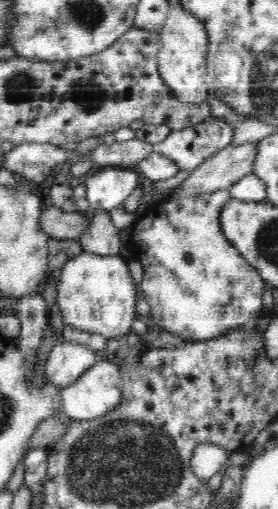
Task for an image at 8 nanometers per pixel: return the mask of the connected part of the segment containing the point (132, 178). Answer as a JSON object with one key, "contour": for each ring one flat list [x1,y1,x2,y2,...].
{"contour":[[104,167,96,169,90,177,85,179,88,204,94,209,110,213,116,207,122,207,127,197,134,189,139,188,139,173,132,168,117,169]]}

